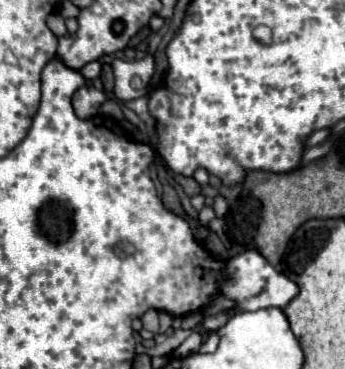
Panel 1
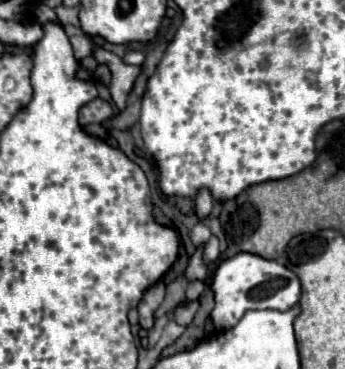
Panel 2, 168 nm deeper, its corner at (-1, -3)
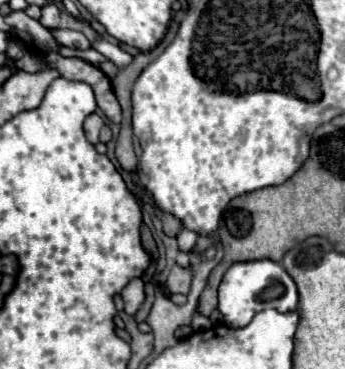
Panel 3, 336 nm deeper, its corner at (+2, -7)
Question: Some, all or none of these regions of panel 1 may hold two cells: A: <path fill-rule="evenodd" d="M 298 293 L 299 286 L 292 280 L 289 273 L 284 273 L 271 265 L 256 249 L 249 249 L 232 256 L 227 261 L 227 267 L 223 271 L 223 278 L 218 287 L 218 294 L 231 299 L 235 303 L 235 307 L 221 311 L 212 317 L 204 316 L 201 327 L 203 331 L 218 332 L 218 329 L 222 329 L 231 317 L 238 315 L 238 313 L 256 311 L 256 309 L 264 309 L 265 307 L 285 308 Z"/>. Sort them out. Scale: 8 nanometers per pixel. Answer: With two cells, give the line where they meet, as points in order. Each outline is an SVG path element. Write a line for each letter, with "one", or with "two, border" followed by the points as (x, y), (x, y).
A: one

